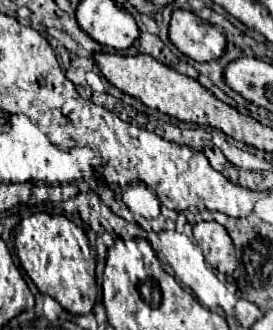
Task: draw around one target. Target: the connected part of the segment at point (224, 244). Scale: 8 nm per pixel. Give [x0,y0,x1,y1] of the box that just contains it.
[194,222,236,274]

